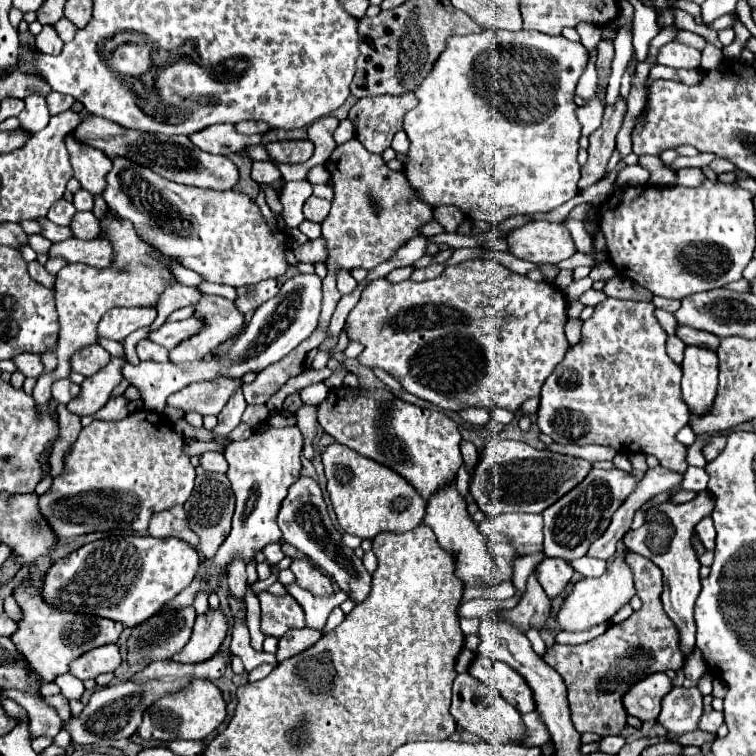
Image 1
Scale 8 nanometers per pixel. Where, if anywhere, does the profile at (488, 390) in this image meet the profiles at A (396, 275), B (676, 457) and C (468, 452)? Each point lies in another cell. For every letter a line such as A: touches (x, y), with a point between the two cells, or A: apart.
A: touches (397, 282)
B: touches (552, 371)
C: apart

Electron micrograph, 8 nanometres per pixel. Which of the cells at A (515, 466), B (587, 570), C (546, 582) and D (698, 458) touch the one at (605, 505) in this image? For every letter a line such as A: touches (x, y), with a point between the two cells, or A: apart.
A: touches (566, 493)
B: touches (576, 558)
C: touches (557, 557)
D: apart

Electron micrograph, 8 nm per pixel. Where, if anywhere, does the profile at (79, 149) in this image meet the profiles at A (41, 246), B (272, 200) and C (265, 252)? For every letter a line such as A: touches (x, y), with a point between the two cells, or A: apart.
A: apart
B: apart
C: touches (106, 175)

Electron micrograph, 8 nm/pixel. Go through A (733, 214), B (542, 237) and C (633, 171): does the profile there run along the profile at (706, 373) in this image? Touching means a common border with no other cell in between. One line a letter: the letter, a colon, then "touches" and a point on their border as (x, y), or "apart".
A: apart
B: apart
C: apart

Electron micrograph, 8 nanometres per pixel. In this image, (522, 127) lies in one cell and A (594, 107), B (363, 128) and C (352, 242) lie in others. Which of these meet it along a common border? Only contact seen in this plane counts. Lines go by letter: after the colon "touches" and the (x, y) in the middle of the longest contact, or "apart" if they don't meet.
A: touches (577, 121)
B: touches (410, 109)
C: touches (417, 190)

